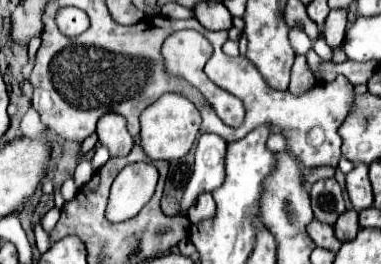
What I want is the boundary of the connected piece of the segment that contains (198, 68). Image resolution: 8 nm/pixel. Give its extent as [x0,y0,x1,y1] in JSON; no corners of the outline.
[163,29,229,119]

